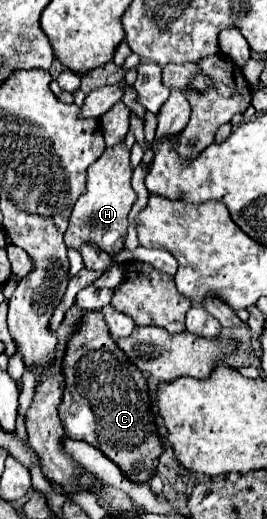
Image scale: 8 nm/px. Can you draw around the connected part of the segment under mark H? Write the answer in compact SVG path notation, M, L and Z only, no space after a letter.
M124 146L106 148L106 152L96 160L96 164L88 168L86 192L74 204L74 210L70 214L70 226L64 236L68 248L80 250L80 246L86 242L100 246L100 250L108 254L120 252L124 248L128 230L128 212L136 202L136 192L130 186L132 168L128 154L130 152Z

